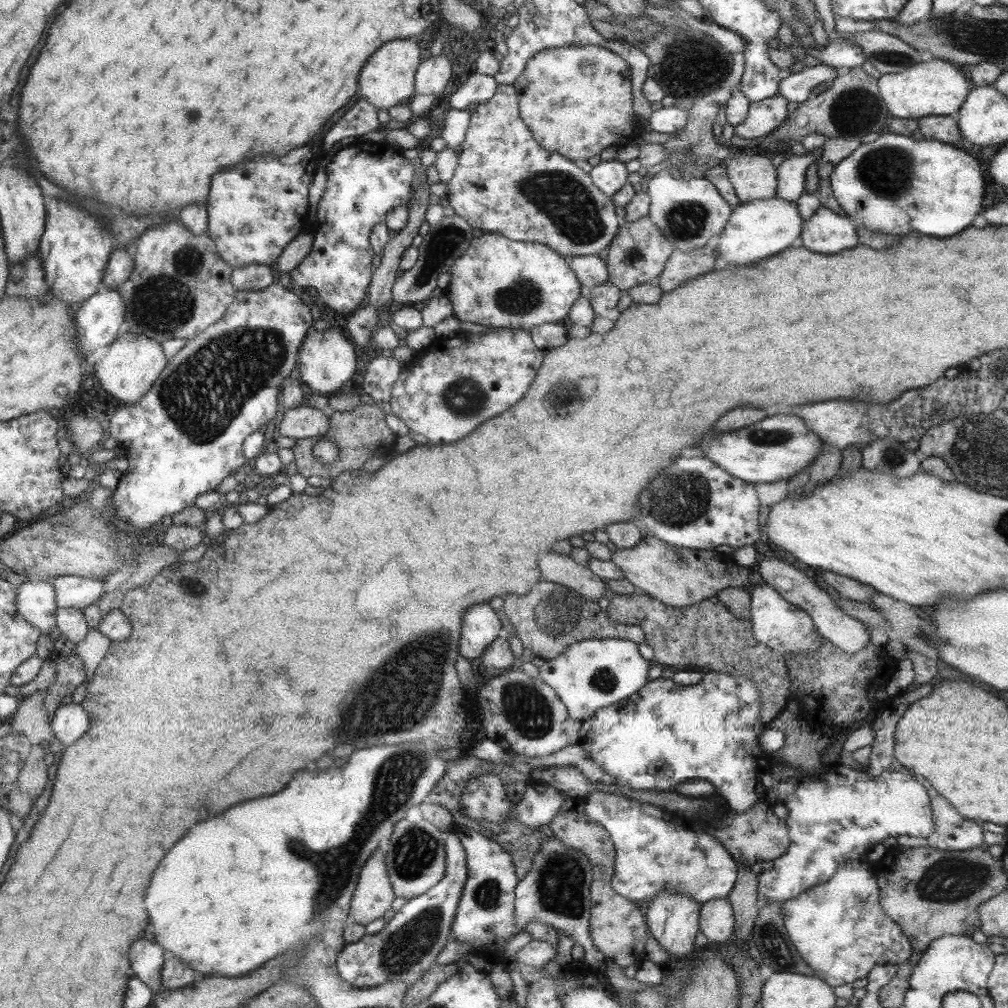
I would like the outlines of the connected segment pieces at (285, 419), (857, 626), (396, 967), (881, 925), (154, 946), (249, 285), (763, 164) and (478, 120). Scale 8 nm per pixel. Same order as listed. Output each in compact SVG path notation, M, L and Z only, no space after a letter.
M306 404L293 410L285 410L279 422L280 436L295 440L322 438L329 430L328 417L321 410Z
M760 554L757 558L755 569L764 582L774 588L783 600L798 606L805 614L810 616L814 628L821 637L839 647L843 652L853 654L869 643L865 625L845 614L827 593L820 589L817 583L813 582L812 578L807 577L805 573L794 568L791 563L777 559L772 555Z
M451 829L444 842L444 876L425 893L407 900L379 932L365 933L357 942L346 944L337 956L340 977L362 990L396 980L409 987L415 984L424 971L435 965L436 956L452 936L452 920L456 918L457 904L467 878L467 856L459 837Z
M865 853L846 860L825 883L808 888L782 904L784 930L799 956L827 984L841 986L863 978L875 964L897 964L912 954L900 926L877 902L877 884L867 870Z
M141 938L129 950L133 976L146 982L153 992L163 989L162 968L165 964L164 949L156 942Z
M252 264L232 272L232 283L238 292L263 290L276 281L275 267L269 264Z
M744 152L723 164L726 179L733 186L740 203L769 199L776 195L776 168L771 165L770 159Z
M498 85L496 93L470 112L469 124L463 142L456 148L457 166L446 184L445 198L459 216L483 233L497 233L517 242L535 242L548 245L566 260L574 256L599 254L616 236L619 222L615 205L601 193L581 168L568 157L541 148L530 130L519 120L517 92L512 85Z

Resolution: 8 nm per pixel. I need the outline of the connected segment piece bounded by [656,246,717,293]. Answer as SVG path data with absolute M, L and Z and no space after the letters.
M709 246L696 248L691 252L673 250L660 272L656 282L663 293L671 292L685 281L704 275L717 265L716 249Z

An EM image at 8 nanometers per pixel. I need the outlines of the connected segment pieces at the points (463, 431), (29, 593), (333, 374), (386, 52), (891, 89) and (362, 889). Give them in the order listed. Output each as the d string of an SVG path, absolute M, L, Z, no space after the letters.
M523 328L495 329L481 335L464 332L447 339L434 337L433 341L411 360L393 384L393 413L404 422L410 435L427 444L455 443L455 440L469 435L477 424L508 411L522 400L536 378L545 353L542 348L537 347L530 330Z
M27 581L18 589L19 612L34 627L40 628L42 634L49 635L50 630L58 624L57 620L57 591L52 581Z
M311 328L310 335L304 338L301 345L297 370L306 391L323 396L335 394L335 390L339 390L355 372L355 350L336 329L316 331Z
M411 38L391 40L387 44L381 44L381 48L377 48L361 69L359 94L376 109L387 110L403 103L415 90L415 70L421 62L419 46L411 42Z
M931 59L928 62L914 64L904 71L881 75L877 79L880 95L889 107L889 114L897 118L918 119L922 116L949 116L959 112L968 96L969 84L963 74L953 68L951 63Z
M377 846L361 868L356 892L353 893L349 916L364 927L375 918L382 917L395 899L387 877L385 857L383 846Z

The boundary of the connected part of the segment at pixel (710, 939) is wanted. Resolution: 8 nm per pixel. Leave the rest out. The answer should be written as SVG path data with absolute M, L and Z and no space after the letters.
M726 898L701 905L701 934L709 944L724 942L733 936L733 910Z

